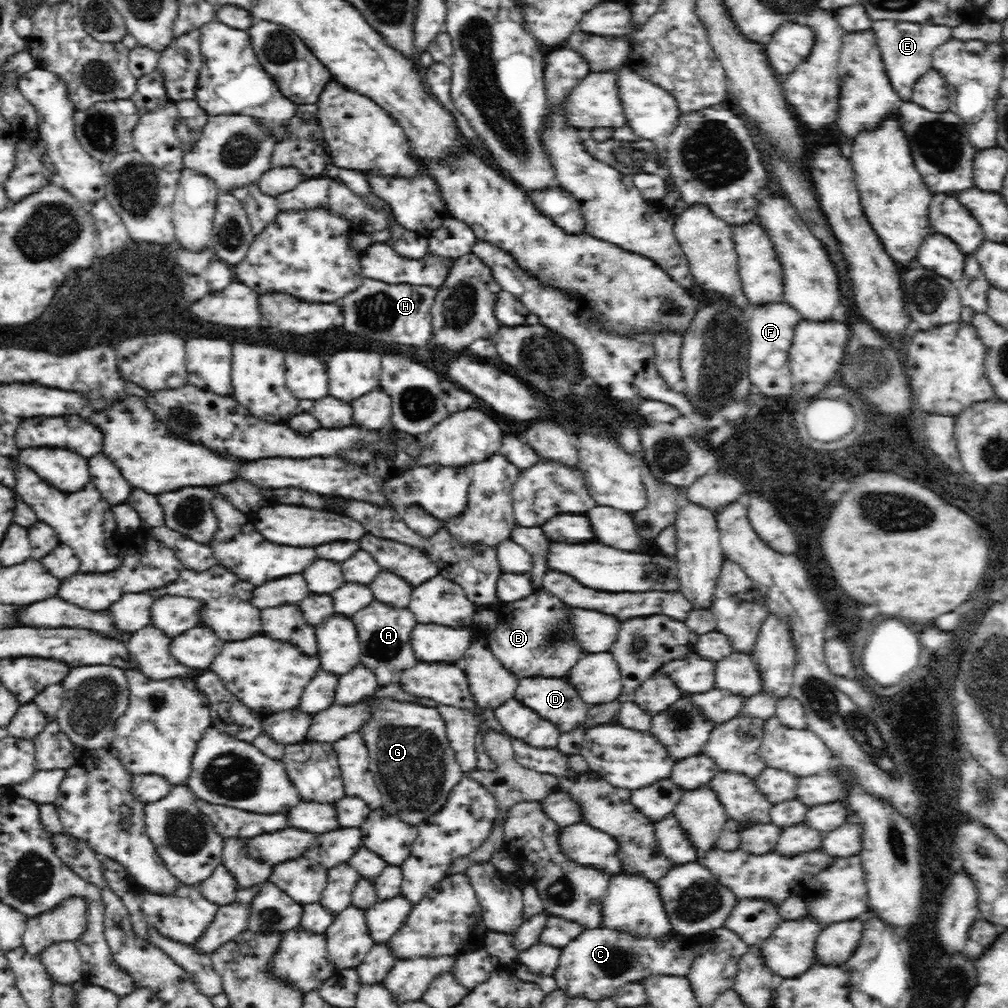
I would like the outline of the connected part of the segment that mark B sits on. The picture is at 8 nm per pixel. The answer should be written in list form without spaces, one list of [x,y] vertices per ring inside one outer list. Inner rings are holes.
[[[544,588],[536,589],[532,594],[526,595],[526,598],[514,602],[499,602],[494,608],[498,618],[498,628],[488,636],[490,650],[494,650],[494,654],[498,654],[498,660],[520,678],[534,676],[534,674],[546,678],[563,678],[582,657],[586,656],[587,652],[576,640],[575,628],[570,624],[570,618],[566,614],[568,606],[550,591]]]

